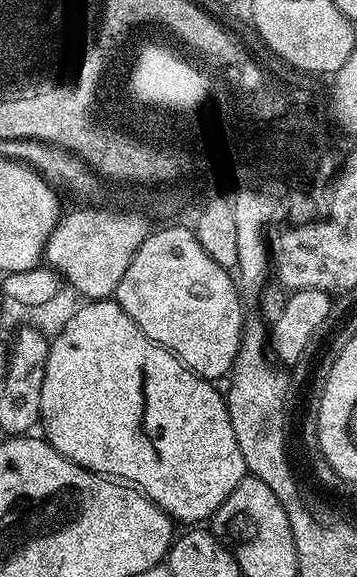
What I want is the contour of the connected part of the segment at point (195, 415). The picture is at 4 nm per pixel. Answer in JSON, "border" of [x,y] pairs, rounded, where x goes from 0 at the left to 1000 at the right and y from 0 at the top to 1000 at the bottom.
{"border":[[[244,520],[235,530],[190,555],[176,565],[176,574],[151,588],[140,588],[132,603],[132,629],[126,631],[126,666],[115,666],[115,745],[132,768],[140,769],[171,790],[182,790],[204,804],[275,821],[294,821],[305,828],[342,832],[401,851],[412,861],[431,867],[443,877],[493,906],[569,908],[591,899],[630,873],[641,853],[675,839],[692,821],[686,790],[675,790],[675,776],[664,776],[664,756],[653,756],[653,735],[641,728],[633,688],[611,676],[599,660],[560,655],[529,636],[513,633],[462,603],[451,603],[361,549],[331,523],[319,520]]]}

